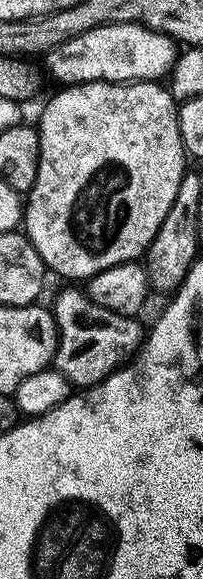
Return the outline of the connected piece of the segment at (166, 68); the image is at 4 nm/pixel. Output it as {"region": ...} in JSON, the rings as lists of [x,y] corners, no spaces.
{"region":[[[104,24],[54,47],[46,52],[44,60],[58,85],[156,81],[167,76],[173,68],[180,54],[179,48],[174,47],[177,47],[175,40],[169,35],[142,24]]]}

